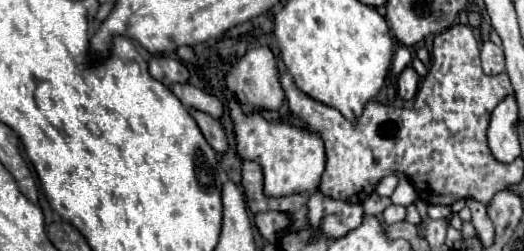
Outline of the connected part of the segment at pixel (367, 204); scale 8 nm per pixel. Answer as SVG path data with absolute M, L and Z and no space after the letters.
M373 192L373 194L369 194L369 198L363 202L363 210L365 210L367 216L379 216L389 204L391 204L391 198L379 196L377 192Z

